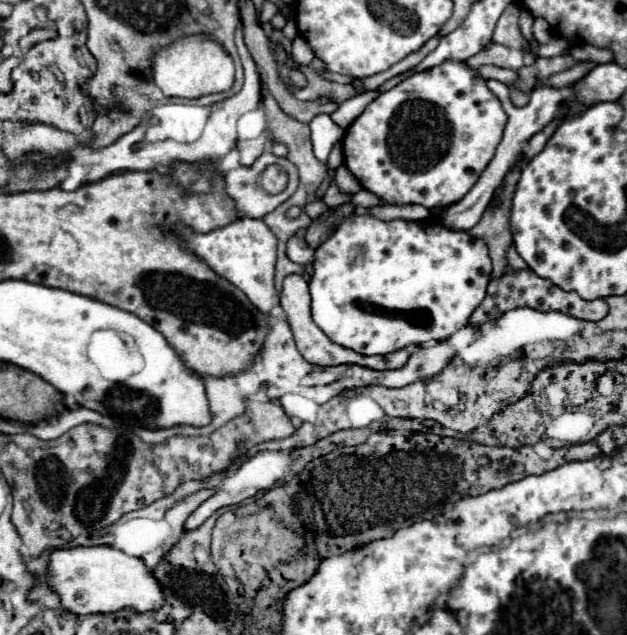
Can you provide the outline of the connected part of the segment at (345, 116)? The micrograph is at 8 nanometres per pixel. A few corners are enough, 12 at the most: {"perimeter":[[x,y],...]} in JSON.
{"perimeter":[[363,92],[339,104],[331,120],[343,130],[375,100],[377,92]]}

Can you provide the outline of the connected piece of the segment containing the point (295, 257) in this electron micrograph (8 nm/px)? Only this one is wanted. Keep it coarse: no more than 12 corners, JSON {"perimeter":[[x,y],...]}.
{"perimeter":[[303,238],[287,240],[287,256],[297,264],[311,264],[313,250]]}

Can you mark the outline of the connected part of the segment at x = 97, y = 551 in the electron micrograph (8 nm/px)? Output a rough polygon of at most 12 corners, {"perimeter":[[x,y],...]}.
{"perimeter":[[111,546],[55,550],[49,584],[63,608],[153,612],[163,586]]}

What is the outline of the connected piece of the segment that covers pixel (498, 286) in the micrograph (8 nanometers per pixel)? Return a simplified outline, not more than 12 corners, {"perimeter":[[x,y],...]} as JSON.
{"perimeter":[[531,270],[491,278],[469,324],[479,328],[525,306],[599,322],[605,300],[587,302]]}

